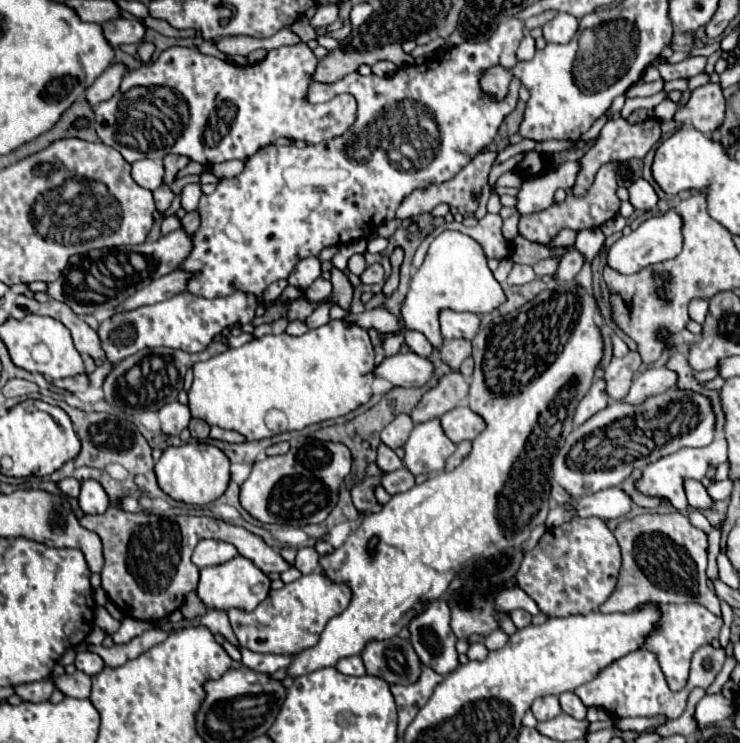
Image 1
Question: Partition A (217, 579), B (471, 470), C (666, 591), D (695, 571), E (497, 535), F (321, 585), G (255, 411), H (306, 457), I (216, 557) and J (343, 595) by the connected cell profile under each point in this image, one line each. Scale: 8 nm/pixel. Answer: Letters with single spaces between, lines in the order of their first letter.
A
B E
C D
F J
G
H
I

